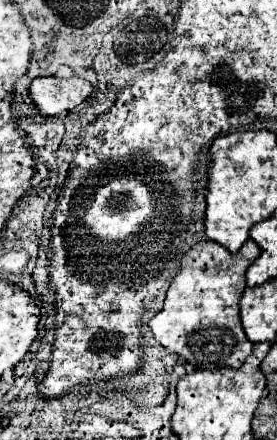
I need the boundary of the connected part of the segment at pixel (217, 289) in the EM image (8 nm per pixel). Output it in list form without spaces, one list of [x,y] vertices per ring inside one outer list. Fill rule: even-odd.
[[[206,240],[198,242],[184,258],[180,274],[172,280],[164,308],[150,320],[154,338],[168,350],[178,354],[196,370],[240,368],[252,352],[238,316],[238,302],[246,288],[246,270],[260,256],[254,240],[248,240],[240,252],[230,254],[224,246]]]

